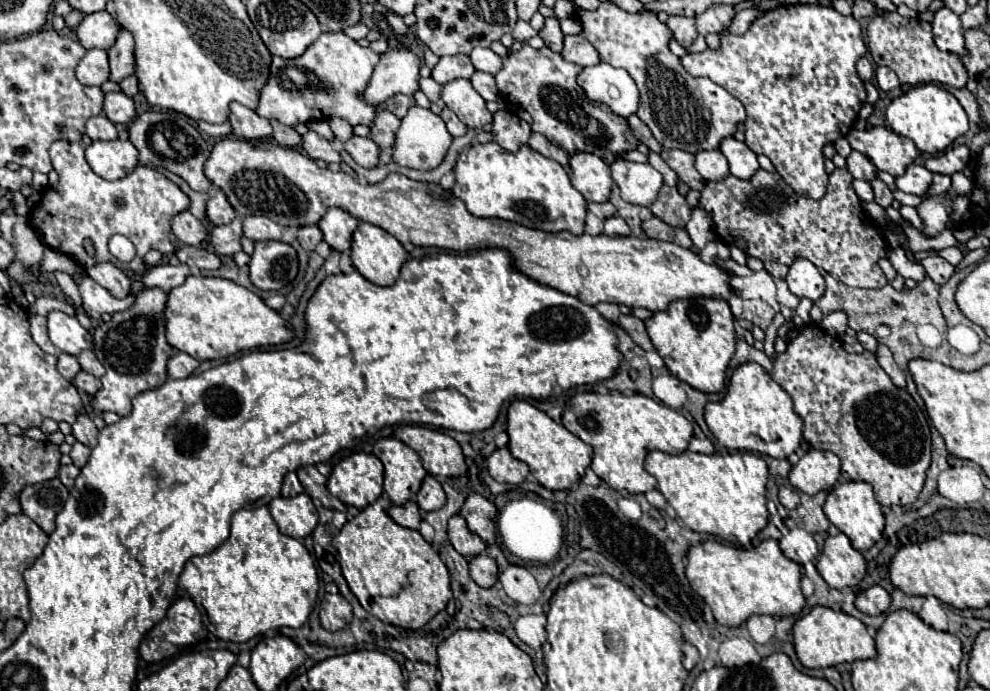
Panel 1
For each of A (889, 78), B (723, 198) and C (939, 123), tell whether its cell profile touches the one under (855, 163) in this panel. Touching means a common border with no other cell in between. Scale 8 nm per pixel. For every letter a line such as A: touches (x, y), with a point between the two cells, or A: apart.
A: apart
B: touches (849, 172)
C: apart

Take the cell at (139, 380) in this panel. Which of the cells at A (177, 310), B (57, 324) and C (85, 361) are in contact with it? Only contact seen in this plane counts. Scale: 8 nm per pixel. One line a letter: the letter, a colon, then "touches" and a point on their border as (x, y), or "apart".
A: touches (164, 325)
B: touches (92, 340)
C: touches (100, 361)

